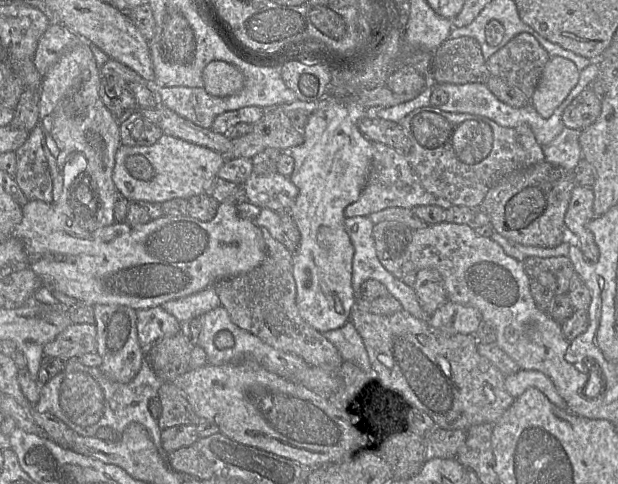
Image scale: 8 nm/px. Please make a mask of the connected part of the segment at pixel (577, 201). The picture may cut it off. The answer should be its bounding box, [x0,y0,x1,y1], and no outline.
[564,185,599,263]

